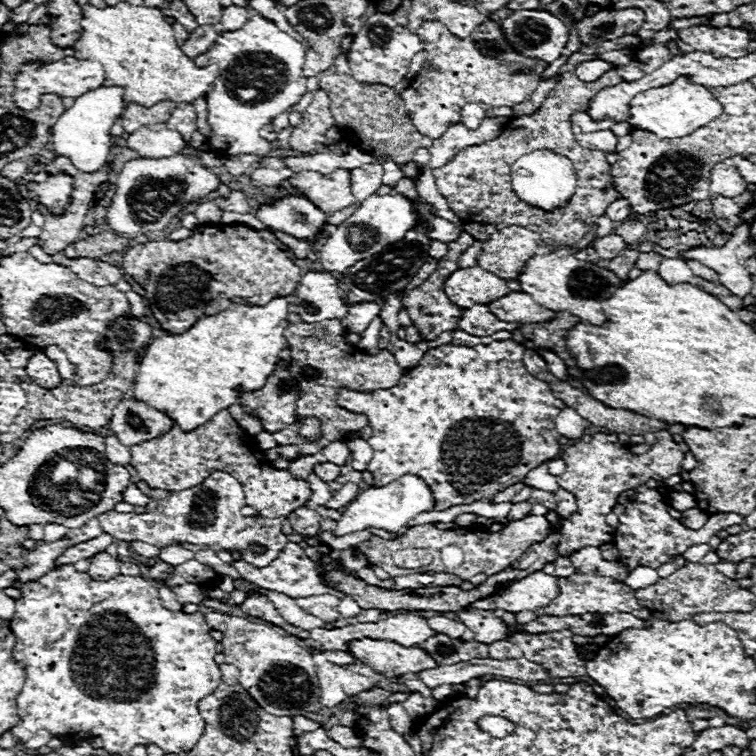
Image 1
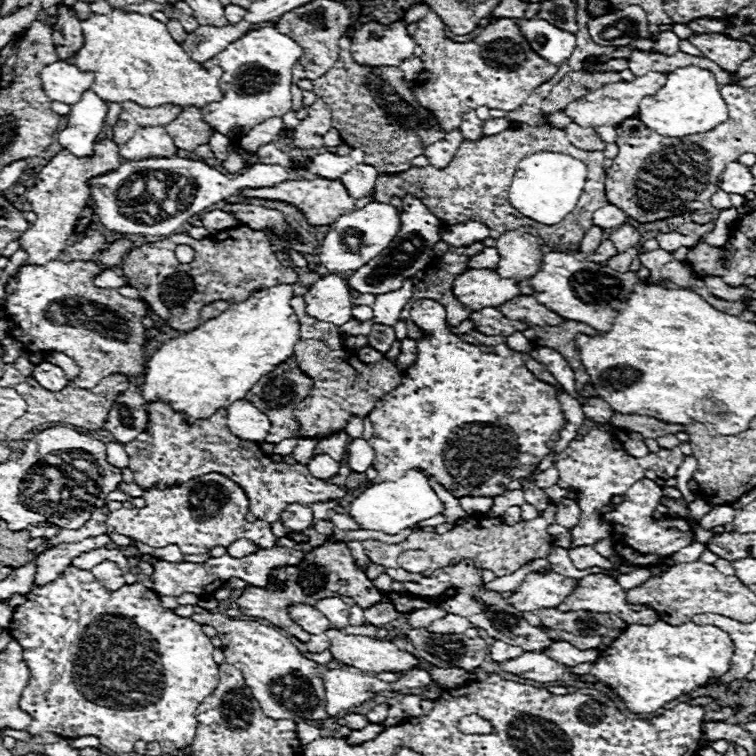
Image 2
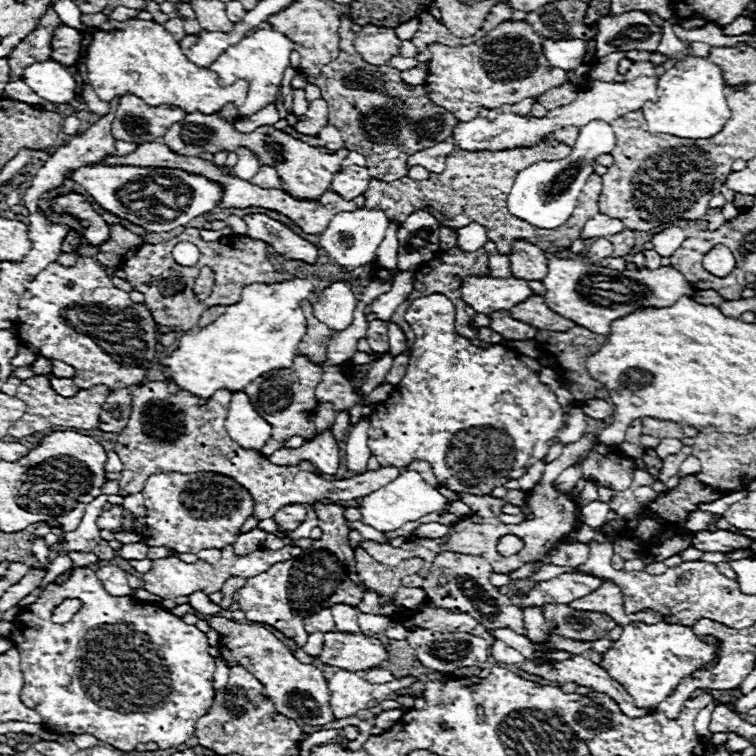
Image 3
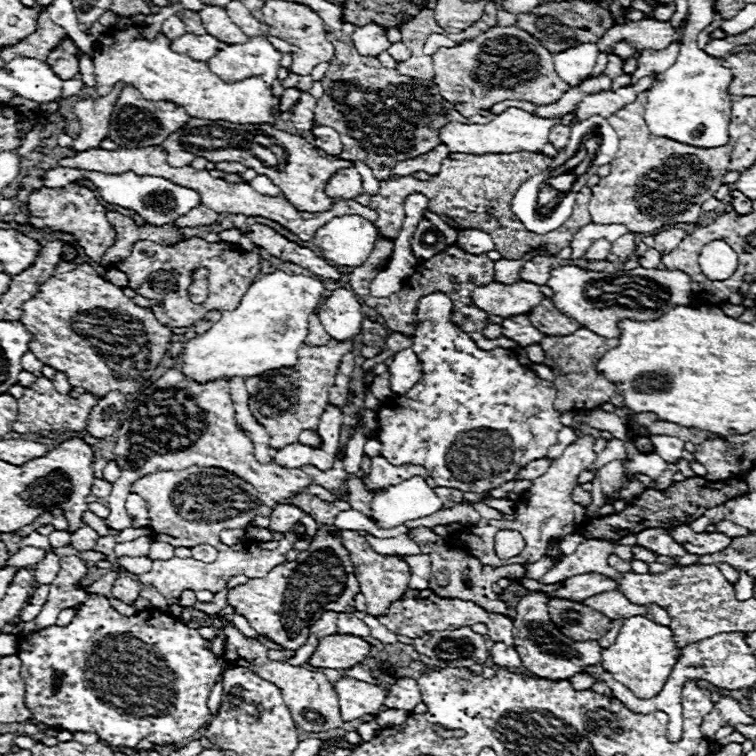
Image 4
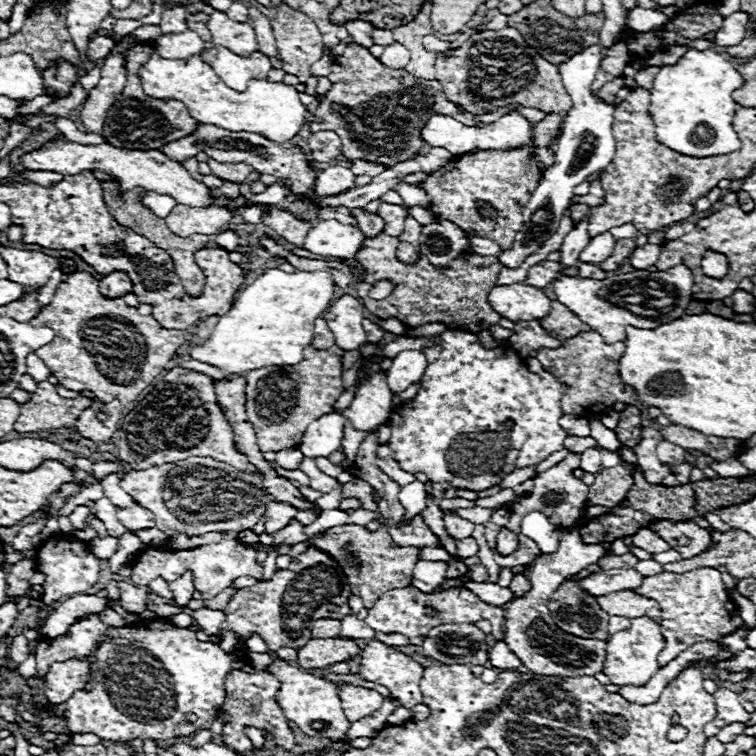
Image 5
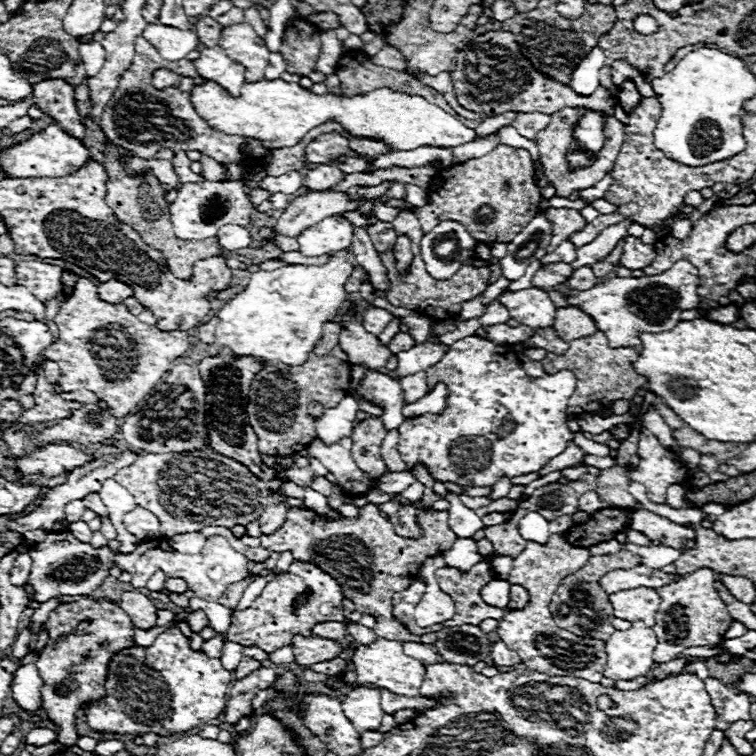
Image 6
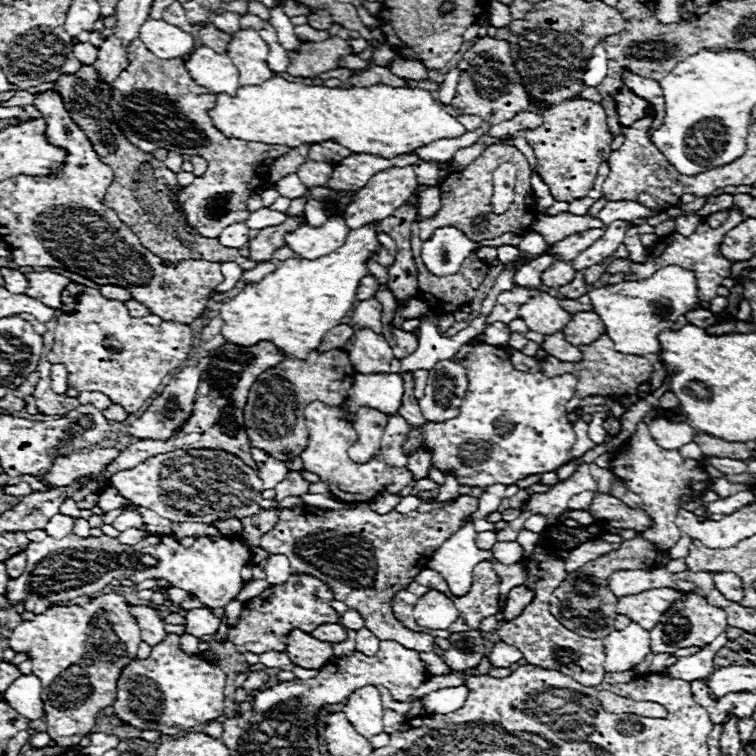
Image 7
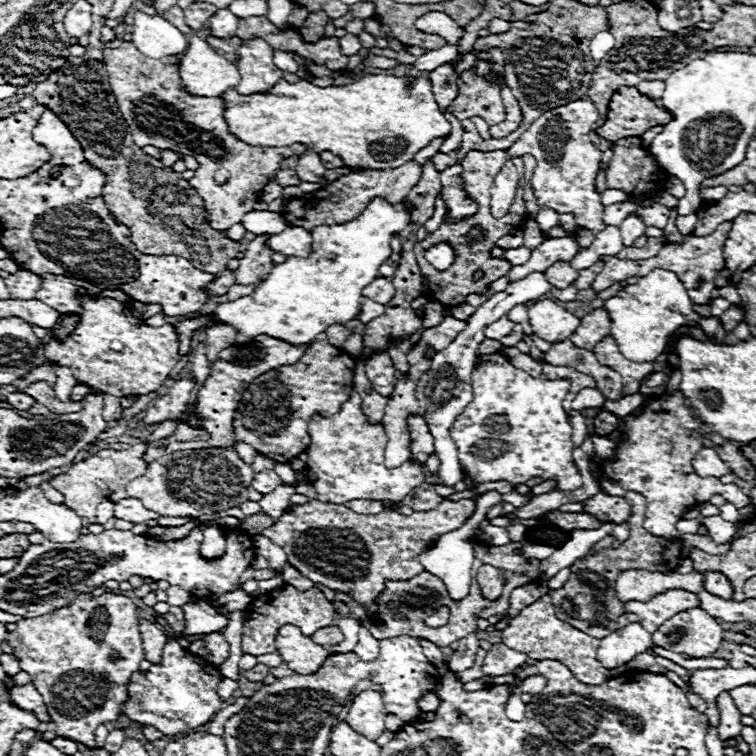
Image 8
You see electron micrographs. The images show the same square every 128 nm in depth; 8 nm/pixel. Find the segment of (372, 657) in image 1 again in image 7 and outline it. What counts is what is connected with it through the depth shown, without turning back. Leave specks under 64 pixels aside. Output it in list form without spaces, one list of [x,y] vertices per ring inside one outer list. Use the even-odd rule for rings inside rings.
[[[292,630],[286,638],[286,654],[300,668],[322,668],[332,656],[332,644],[320,642],[302,630]]]

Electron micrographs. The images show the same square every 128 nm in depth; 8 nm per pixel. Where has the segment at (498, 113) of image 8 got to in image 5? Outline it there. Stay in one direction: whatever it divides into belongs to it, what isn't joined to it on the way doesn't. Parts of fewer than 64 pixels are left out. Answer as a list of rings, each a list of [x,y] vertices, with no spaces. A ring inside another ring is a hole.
[[[514,28],[504,30],[484,30],[468,38],[460,48],[454,50],[450,58],[438,58],[436,62],[436,80],[442,84],[442,90],[450,102],[454,102],[458,108],[470,112],[470,114],[488,114],[502,106],[520,104],[526,108],[538,108],[542,112],[568,112],[572,106],[572,98],[566,92],[558,68],[546,62],[542,56],[536,54],[534,48],[526,44],[526,40],[520,36]],[[616,78],[612,82],[606,82],[601,88],[601,99],[606,102],[606,104],[614,104],[616,100],[616,94],[620,92],[620,88],[624,88],[624,80],[622,78]]]

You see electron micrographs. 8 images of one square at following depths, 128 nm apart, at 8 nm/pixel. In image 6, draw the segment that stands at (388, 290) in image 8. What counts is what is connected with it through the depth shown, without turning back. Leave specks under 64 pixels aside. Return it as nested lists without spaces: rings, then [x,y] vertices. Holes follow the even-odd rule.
[[[356,268],[356,272],[350,276],[350,280],[346,282],[346,292],[358,292],[360,290],[360,286],[362,286],[362,282],[368,278],[368,274],[364,272],[364,270],[360,270],[360,268]],[[360,274],[362,274],[362,280],[360,280]]]

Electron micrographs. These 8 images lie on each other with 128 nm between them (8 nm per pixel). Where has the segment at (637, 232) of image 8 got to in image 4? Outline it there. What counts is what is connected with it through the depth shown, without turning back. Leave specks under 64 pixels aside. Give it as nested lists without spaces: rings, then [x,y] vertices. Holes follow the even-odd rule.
[[[648,248],[640,258],[638,258],[638,264],[642,268],[656,268],[660,264],[660,258],[662,254],[656,250],[656,248]]]

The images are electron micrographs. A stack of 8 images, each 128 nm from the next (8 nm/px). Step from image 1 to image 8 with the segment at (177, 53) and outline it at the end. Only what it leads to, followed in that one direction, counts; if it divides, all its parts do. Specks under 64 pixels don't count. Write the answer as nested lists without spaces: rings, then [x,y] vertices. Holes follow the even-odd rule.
[[[366,74],[360,80],[346,84],[346,86],[314,86],[306,80],[300,82],[278,82],[272,92],[268,94],[252,94],[242,96],[236,90],[226,90],[222,94],[226,100],[226,122],[242,142],[252,146],[290,146],[290,144],[306,144],[314,152],[332,152],[344,160],[350,168],[360,170],[386,170],[386,168],[398,168],[410,160],[414,160],[414,154],[420,152],[424,146],[428,146],[434,138],[448,136],[450,134],[450,122],[440,112],[432,84],[424,76],[416,78],[400,78],[400,76],[388,76],[388,74]]]

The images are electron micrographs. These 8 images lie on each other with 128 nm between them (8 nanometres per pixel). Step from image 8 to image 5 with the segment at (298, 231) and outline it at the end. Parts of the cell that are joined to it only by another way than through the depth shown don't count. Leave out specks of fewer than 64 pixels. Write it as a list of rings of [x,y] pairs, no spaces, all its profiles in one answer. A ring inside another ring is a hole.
[[[320,220],[308,230],[302,248],[324,258],[354,258],[366,236],[360,228],[340,224],[338,220]]]

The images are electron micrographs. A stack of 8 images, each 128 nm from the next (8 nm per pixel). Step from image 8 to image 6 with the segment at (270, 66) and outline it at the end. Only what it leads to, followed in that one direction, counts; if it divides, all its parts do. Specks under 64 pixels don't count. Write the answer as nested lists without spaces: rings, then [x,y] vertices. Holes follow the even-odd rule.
[[[242,22],[236,26],[222,28],[220,46],[226,50],[230,58],[234,58],[234,62],[246,68],[246,82],[258,82],[264,78],[264,68],[268,64],[270,50],[250,24]]]

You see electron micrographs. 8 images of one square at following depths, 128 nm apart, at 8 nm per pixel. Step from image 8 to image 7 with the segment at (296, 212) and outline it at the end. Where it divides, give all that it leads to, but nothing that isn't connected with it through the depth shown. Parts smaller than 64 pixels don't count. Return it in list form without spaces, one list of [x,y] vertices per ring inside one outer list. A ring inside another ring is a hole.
[[[412,166],[388,168],[384,172],[374,174],[368,180],[368,184],[356,192],[354,200],[346,206],[346,210],[340,216],[344,218],[346,226],[350,226],[350,228],[360,228],[362,224],[372,222],[372,220],[382,220],[382,218],[390,216],[396,208],[400,208],[410,198],[410,194],[416,190],[416,186],[418,186],[418,178],[416,178]]]

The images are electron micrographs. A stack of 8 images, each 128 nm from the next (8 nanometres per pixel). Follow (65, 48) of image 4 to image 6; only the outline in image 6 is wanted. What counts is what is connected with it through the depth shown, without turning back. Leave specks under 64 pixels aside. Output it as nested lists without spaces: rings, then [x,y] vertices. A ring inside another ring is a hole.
[[[46,80],[38,82],[32,90],[32,104],[44,110],[50,118],[56,120],[66,134],[84,140],[86,128],[80,122],[76,104],[74,104],[74,88],[64,80]]]

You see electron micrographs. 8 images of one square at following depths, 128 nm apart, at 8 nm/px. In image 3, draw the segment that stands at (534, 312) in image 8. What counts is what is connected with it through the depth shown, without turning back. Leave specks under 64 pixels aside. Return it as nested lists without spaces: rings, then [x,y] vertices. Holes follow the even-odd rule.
[[[466,276],[462,282],[462,300],[478,314],[492,314],[494,310],[510,310],[530,298],[532,288],[522,278],[492,278]]]

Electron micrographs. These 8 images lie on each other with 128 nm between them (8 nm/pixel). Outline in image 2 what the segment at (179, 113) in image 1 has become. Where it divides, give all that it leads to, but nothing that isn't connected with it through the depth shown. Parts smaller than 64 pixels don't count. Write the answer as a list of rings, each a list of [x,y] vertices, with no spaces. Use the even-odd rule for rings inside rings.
[[[190,106],[190,108],[184,108],[182,114],[172,124],[166,126],[166,132],[172,136],[176,148],[194,152],[198,146],[208,144],[210,136],[216,130],[202,120],[202,114],[198,108]]]

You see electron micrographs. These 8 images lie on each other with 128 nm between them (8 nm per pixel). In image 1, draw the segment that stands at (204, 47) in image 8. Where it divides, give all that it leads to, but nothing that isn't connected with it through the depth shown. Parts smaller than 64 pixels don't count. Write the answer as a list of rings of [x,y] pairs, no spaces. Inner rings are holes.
[[[254,16],[240,30],[220,34],[206,54],[194,58],[198,66],[220,66],[220,78],[206,94],[208,124],[214,130],[214,138],[208,140],[210,150],[222,156],[270,156],[272,146],[258,136],[258,130],[294,106],[306,92],[306,78],[302,76],[304,54],[306,46],[302,42],[278,30],[270,20]],[[318,152],[318,154],[302,154],[302,156],[290,156],[290,158],[282,158],[286,162],[288,168],[292,168],[294,172],[302,172],[302,170],[314,170],[314,172],[322,172],[322,174],[330,174],[338,168],[344,170],[352,170],[356,168],[360,162],[356,158],[352,158],[350,154],[334,154],[334,152]]]

